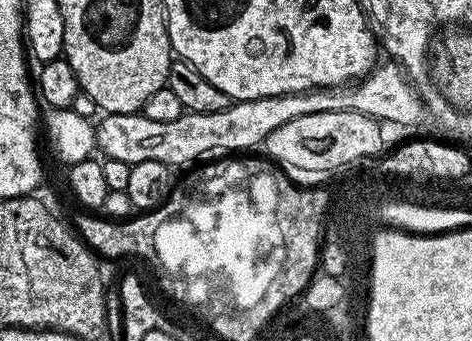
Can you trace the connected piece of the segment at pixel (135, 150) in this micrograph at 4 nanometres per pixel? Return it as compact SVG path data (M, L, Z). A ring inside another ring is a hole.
M384 61L376 64L362 80L350 89L320 88L299 94L263 97L262 99L243 99L230 102L227 109L219 113L195 113L190 111L175 121L151 121L143 113L108 113L100 116L96 124L96 150L102 151L105 159L135 164L139 161L163 161L171 168L180 169L196 159L220 161L236 156L239 151L260 148L265 139L279 126L293 121L298 115L321 112L355 111L361 112L386 123L397 125L421 125L428 122L428 111L418 98L412 84L396 62ZM351 90L351 91L349 91ZM297 103L297 108L295 108ZM101 123L101 124L100 124Z

